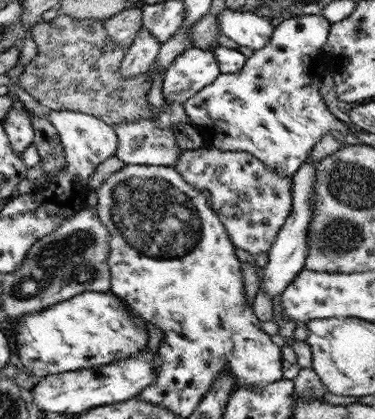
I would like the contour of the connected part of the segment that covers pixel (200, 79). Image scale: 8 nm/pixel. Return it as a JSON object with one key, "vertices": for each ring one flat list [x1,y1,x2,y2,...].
{"vertices":[[189,47,179,53,169,66,164,71,161,87,166,101,183,103,220,75,211,49]]}

